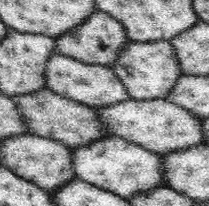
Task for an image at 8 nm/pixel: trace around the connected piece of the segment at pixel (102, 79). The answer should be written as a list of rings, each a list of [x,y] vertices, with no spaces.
[[[60,52],[48,58],[44,77],[45,87],[49,90],[91,108],[104,108],[130,98],[118,76],[108,66],[87,64]]]

